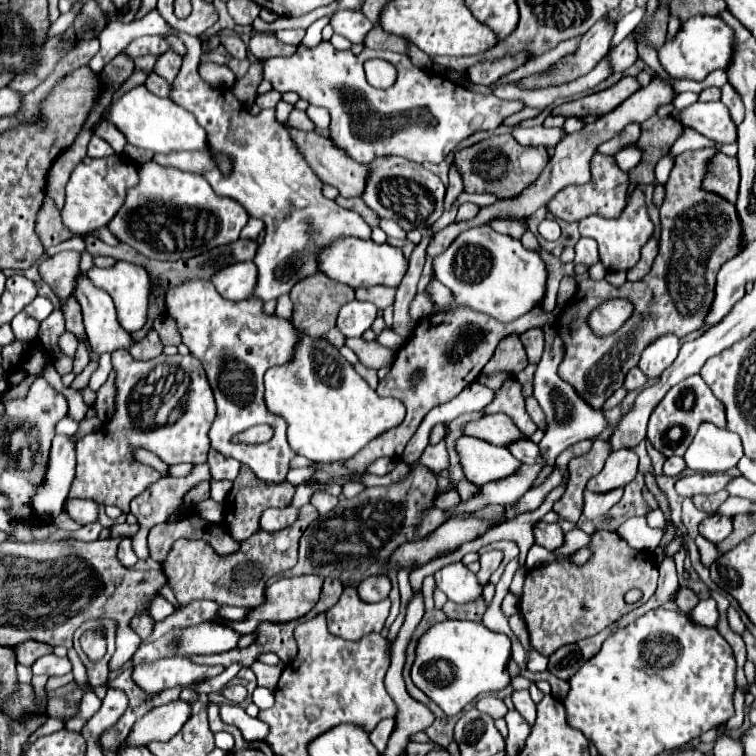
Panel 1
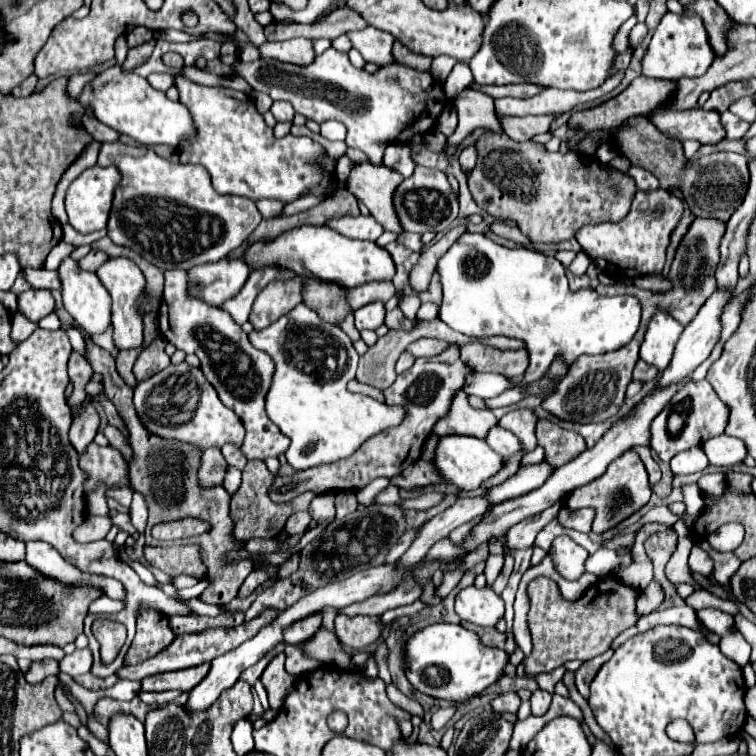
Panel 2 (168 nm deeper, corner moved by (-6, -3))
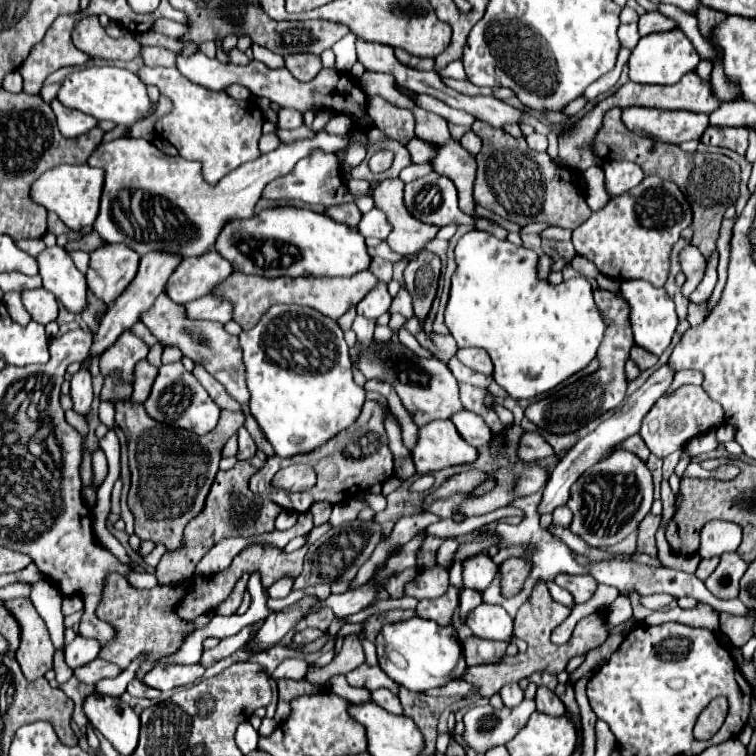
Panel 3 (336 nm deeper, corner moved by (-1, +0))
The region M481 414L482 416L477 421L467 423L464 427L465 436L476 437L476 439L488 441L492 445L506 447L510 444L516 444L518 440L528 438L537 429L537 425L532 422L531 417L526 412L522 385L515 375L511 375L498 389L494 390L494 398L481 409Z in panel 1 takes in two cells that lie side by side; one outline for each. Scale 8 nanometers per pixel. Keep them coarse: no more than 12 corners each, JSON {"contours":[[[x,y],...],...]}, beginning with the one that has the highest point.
{"contours":[[[511,375],[494,390],[482,415],[505,414],[522,433],[537,429],[526,412],[522,385]],[[482,415],[464,434],[501,447],[528,438],[508,415]]]}

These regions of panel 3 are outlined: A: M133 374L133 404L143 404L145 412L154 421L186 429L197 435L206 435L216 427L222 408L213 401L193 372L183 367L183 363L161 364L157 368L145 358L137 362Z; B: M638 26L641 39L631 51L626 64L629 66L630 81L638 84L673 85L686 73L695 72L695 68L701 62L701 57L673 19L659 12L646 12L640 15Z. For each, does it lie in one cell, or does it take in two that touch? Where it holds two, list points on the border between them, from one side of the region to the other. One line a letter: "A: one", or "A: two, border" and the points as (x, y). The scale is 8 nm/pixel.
A: two, border (158, 368), (151, 386), (143, 404)
B: two, border (676, 27), (644, 34), (641, 37)

